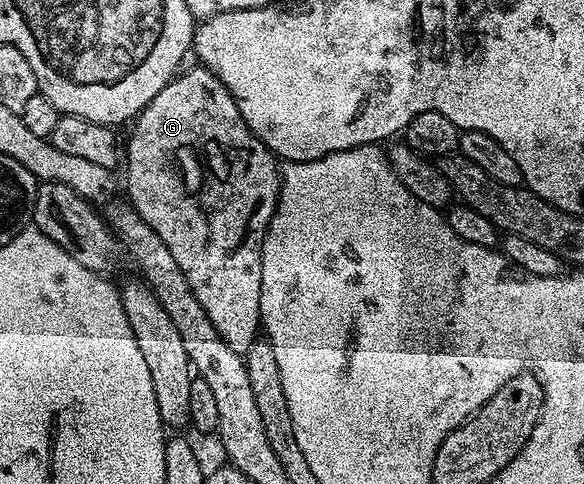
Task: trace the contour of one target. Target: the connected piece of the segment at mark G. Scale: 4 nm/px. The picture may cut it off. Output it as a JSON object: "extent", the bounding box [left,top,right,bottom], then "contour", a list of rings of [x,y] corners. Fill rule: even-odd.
{"extent":[125,65,281,356],"contour":[[[195,65],[192,71],[186,71],[176,75],[169,85],[165,85],[165,89],[161,89],[161,93],[157,93],[157,97],[153,97],[153,101],[149,101],[149,105],[145,105],[145,109],[139,112],[134,120],[135,128],[132,129],[127,143],[125,139],[128,195],[126,198],[143,218],[145,225],[149,225],[149,229],[153,229],[153,233],[157,233],[157,237],[161,237],[161,241],[165,241],[165,246],[169,249],[169,253],[173,253],[173,258],[177,261],[181,273],[185,273],[185,281],[189,281],[189,289],[193,289],[193,297],[197,297],[197,301],[201,301],[201,309],[205,309],[209,321],[213,321],[213,329],[217,329],[217,333],[225,341],[225,345],[229,345],[229,349],[233,349],[233,353],[246,356],[261,331],[259,321],[261,253],[263,252],[263,239],[267,235],[267,226],[279,200],[281,167],[276,156],[272,155],[270,149],[251,132],[249,125],[245,125],[245,117],[241,117],[241,113],[237,109],[237,101],[229,93],[229,89],[225,89],[222,81],[202,65]]]}

